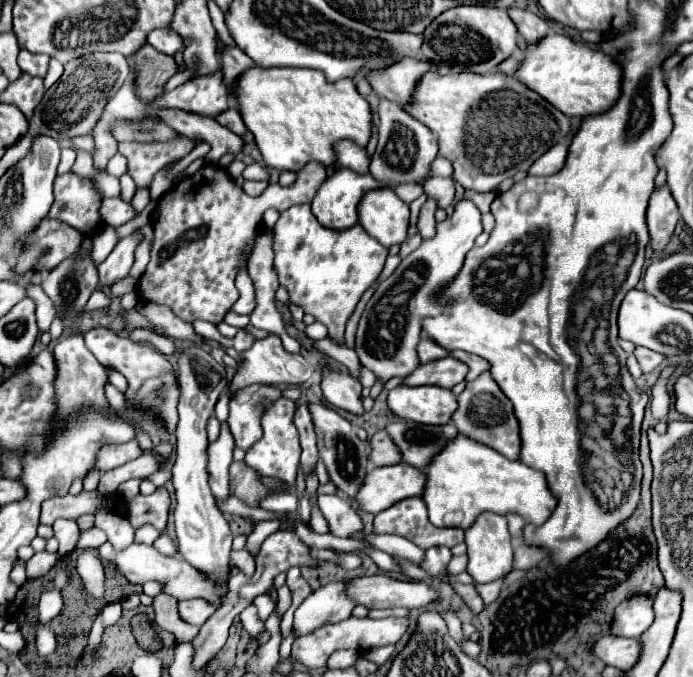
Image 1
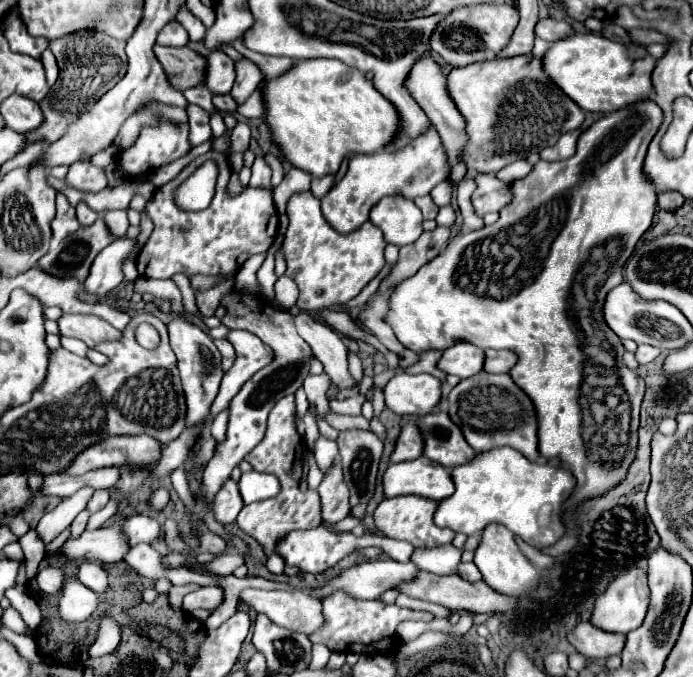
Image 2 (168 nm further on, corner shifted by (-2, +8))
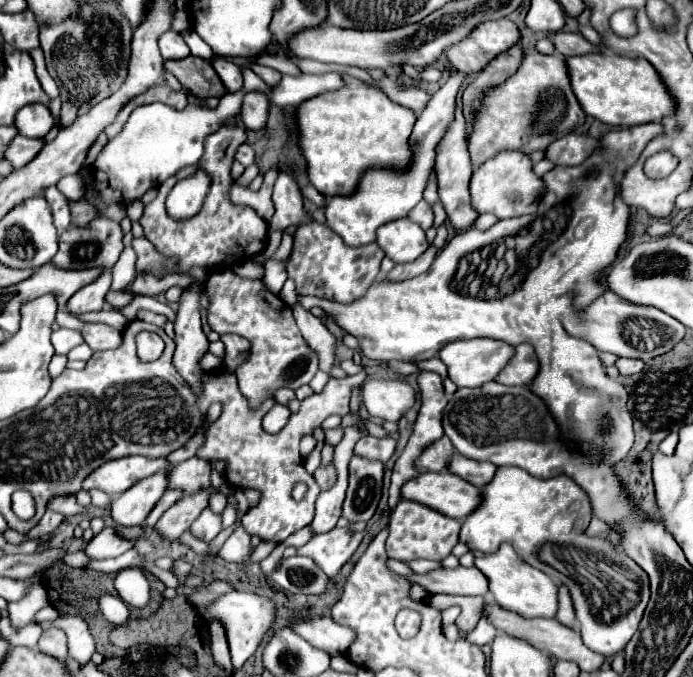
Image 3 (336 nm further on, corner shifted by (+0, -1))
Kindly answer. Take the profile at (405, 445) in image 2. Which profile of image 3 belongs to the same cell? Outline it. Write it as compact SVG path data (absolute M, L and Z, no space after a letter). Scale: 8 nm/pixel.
M442 436L422 452L422 456L416 460L416 468L420 472L442 472L448 468L454 454L456 454L454 446L446 436Z

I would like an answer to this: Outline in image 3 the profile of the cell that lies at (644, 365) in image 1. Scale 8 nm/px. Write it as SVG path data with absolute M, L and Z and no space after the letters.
M618 358L616 360L616 368L622 376L626 374L636 374L636 372L642 372L644 368L644 362L642 360L632 360L632 358Z

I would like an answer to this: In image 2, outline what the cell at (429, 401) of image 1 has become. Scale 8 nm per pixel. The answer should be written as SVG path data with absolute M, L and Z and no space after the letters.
M396 373L384 387L386 407L398 415L428 415L442 401L442 381L432 375Z

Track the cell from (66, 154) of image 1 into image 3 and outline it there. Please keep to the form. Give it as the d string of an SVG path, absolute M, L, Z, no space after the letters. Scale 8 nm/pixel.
M78 174L74 176L64 176L58 184L58 190L66 194L66 198L70 202L76 202L80 196L84 196L84 184L82 184L82 178Z

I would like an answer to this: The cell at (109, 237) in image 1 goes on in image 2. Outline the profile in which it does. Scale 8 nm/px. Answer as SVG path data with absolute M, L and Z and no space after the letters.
M108 211L104 217L104 223L112 231L114 237L124 237L128 231L128 217L126 211Z

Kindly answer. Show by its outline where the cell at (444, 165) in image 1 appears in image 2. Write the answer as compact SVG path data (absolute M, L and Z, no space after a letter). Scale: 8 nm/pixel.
M430 127L416 141L400 151L380 151L374 155L354 155L348 165L348 173L320 199L324 219L338 231L350 233L368 221L370 209L386 195L402 195L408 199L428 195L434 185L446 181L450 175L448 155L436 129Z

